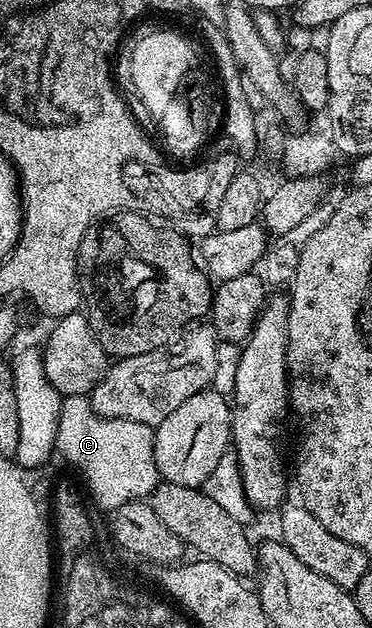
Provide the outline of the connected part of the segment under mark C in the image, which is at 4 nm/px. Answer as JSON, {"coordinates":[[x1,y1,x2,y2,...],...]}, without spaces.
{"coordinates":[[86,395,68,396,62,398,55,450,80,473,88,487,86,491,91,502,93,499,106,513,112,513,118,507,124,506,126,502,143,500,151,496,153,490,159,485,160,476,157,464,154,463,154,433,155,428,148,424,98,416]]}

